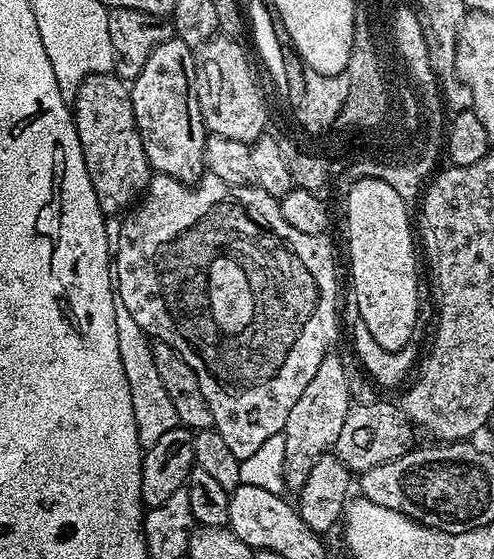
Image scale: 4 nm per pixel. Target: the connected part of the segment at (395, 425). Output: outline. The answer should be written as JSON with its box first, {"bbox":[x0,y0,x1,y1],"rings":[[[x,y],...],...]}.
{"bbox":[335,400,411,474],"rings":[[[369,400],[366,404],[354,403],[349,409],[347,418],[343,422],[343,430],[339,430],[335,441],[335,454],[345,463],[350,473],[360,474],[369,468],[374,468],[380,464],[385,464],[389,460],[397,460],[404,456],[409,444],[409,428],[411,424],[403,415],[402,409],[393,404],[388,404],[385,400]]]}

